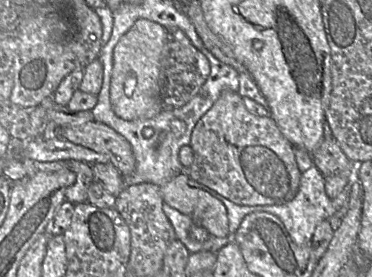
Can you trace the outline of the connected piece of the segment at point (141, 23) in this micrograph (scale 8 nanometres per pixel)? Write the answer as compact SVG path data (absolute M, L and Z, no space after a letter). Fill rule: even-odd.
M139 19L125 33L113 51L110 79L110 103L113 112L123 120L150 119L160 114L158 79L162 53L171 37L171 30L145 19Z

